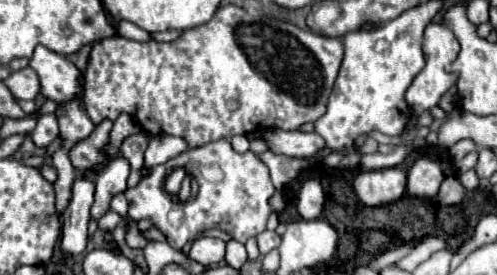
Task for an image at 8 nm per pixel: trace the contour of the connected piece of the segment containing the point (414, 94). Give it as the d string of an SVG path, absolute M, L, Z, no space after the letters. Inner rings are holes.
M429 23L425 27L425 33L423 33L423 55L425 55L425 67L423 71L413 79L411 87L407 89L405 93L405 99L413 111L413 115L421 115L423 111L431 109L437 105L437 101L441 99L441 95L445 91L451 89L451 85L457 83L457 75L455 73L449 73L449 65L457 59L457 53L459 53L459 41L455 39L455 35L441 23Z

